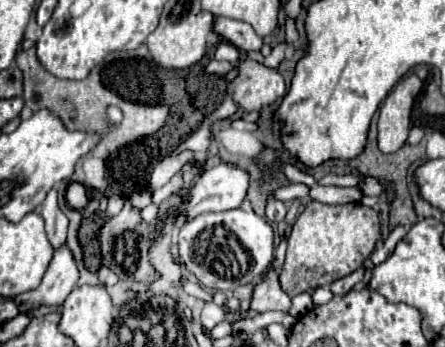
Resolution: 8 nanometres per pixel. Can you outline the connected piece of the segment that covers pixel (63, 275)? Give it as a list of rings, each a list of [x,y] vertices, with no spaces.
[[[62,244],[60,248],[56,248],[54,258],[40,282],[40,286],[36,290],[24,292],[16,296],[16,304],[20,308],[32,308],[32,306],[40,306],[40,304],[62,304],[66,300],[66,296],[70,294],[70,290],[76,286],[78,282],[78,266],[76,260],[72,256],[72,252],[68,250],[66,244]]]

